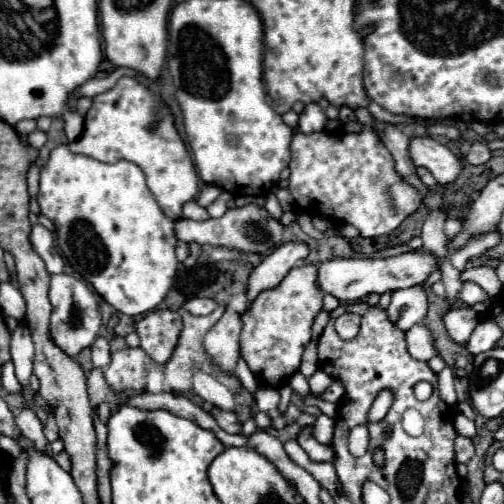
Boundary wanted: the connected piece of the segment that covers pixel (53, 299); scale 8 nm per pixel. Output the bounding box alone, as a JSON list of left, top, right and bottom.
[48,274,100,358]

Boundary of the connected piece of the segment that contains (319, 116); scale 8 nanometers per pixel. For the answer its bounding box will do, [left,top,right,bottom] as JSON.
[298,102,326,134]

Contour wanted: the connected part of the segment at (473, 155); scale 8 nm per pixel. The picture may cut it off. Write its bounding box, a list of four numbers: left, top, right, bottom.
[464,140,490,166]

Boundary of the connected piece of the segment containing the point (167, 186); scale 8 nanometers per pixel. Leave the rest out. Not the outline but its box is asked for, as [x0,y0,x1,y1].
[68,78,198,218]

